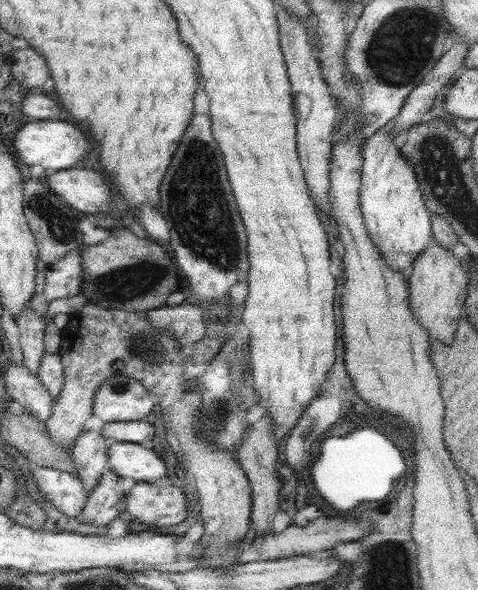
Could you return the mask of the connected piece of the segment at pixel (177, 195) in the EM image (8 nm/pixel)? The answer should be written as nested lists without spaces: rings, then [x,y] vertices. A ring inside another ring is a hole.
[[[192,112],[188,127],[178,143],[178,149],[172,155],[172,161],[160,183],[158,211],[164,215],[170,235],[170,249],[179,273],[188,280],[188,293],[202,297],[208,301],[227,297],[229,287],[238,280],[246,278],[248,273],[248,257],[246,251],[246,235],[236,213],[235,203],[225,175],[220,150],[211,135],[209,116]]]

